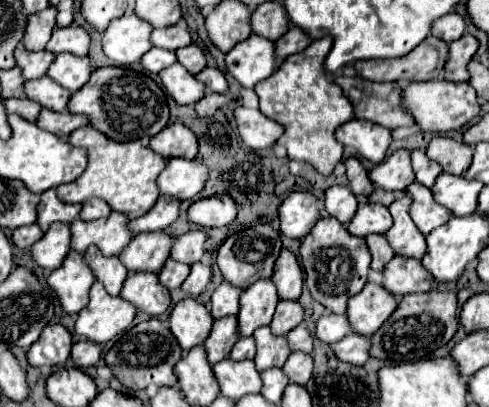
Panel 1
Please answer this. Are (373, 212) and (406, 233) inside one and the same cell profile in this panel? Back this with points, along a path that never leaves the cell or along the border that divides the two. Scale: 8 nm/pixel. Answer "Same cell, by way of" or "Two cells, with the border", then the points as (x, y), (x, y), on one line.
Two cells, with the border (384, 234), (393, 225), (393, 217), (388, 207)

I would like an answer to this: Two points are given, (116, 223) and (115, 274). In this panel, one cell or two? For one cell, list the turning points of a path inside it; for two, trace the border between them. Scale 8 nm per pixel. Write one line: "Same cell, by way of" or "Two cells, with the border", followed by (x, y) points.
Two cells, with the border (84, 256), (84, 253), (91, 246), (98, 248), (104, 257), (119, 256)

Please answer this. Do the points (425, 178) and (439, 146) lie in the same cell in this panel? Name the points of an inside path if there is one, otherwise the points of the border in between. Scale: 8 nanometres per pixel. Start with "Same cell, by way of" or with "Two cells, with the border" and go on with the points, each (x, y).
Two cells, with the border (426, 150), (426, 155), (428, 156), (428, 159), (435, 161), (438, 165), (440, 165), (443, 172)

